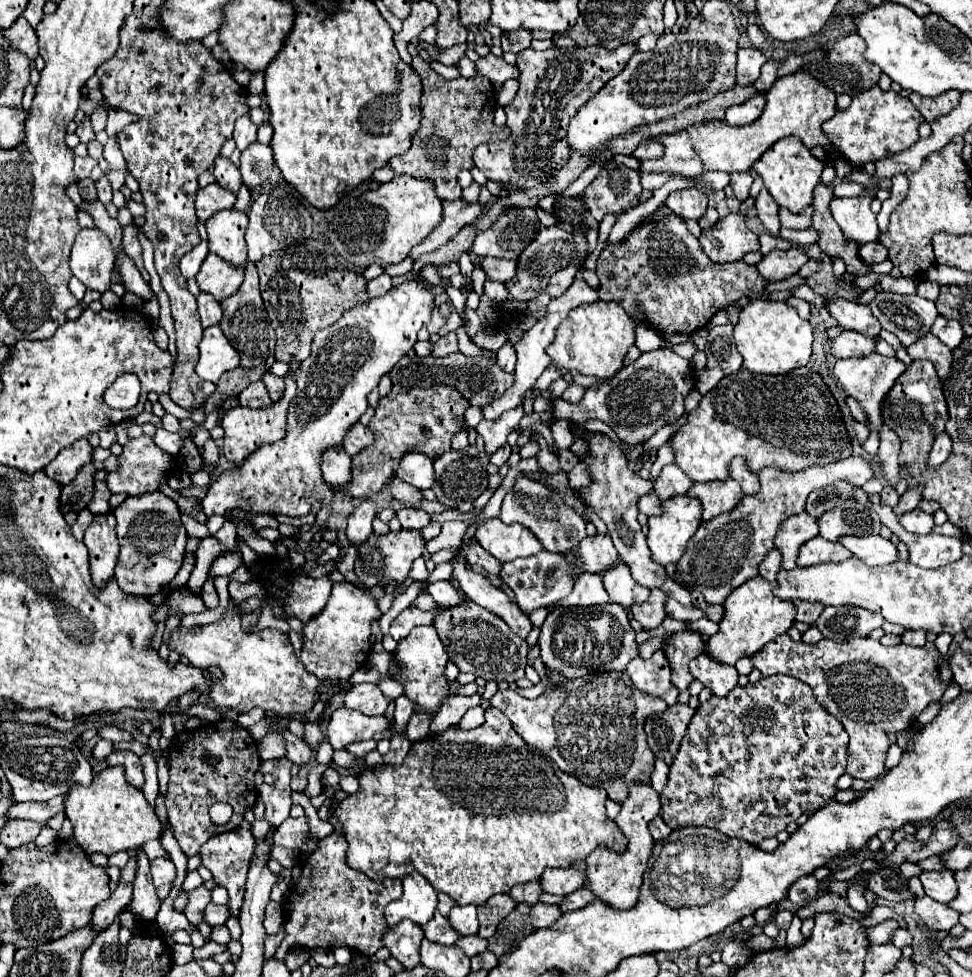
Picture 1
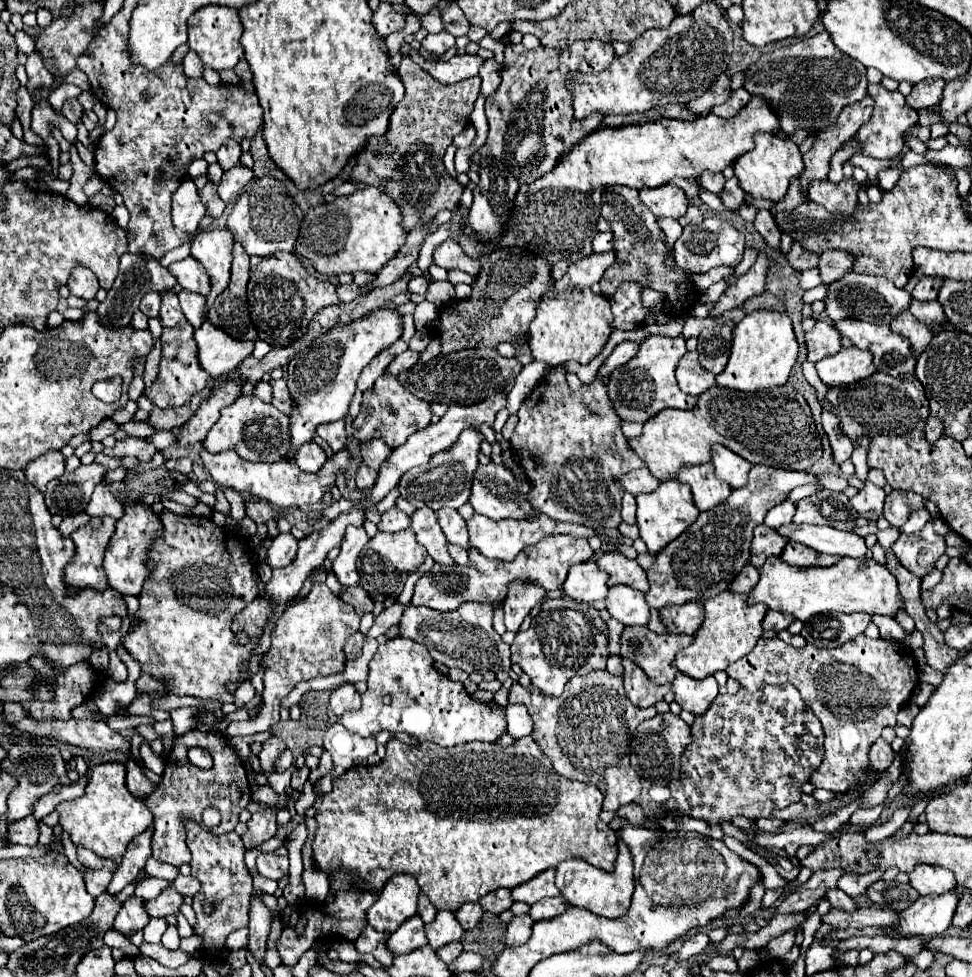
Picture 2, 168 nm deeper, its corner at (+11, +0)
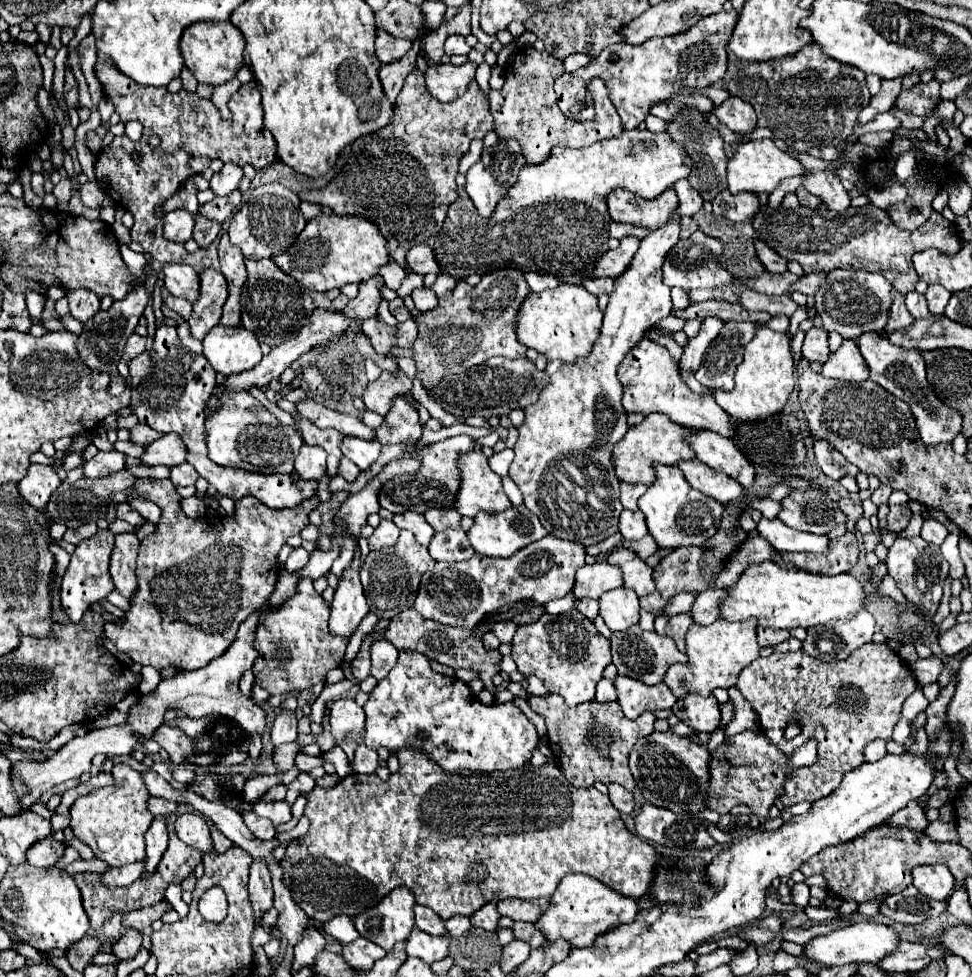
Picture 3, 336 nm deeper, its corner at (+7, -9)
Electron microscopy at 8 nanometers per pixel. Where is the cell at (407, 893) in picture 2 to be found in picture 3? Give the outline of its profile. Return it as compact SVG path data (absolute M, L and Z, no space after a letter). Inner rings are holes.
M405 887L393 889L379 905L365 909L353 919L361 937L389 951L397 941L407 941L413 929L415 897Z

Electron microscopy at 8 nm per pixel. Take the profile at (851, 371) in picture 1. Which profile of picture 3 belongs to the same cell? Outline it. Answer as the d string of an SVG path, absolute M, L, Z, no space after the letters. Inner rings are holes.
M845 339L841 347L835 353L831 353L831 357L823 363L821 375L859 383L869 379L869 367L857 349L857 343L851 339Z

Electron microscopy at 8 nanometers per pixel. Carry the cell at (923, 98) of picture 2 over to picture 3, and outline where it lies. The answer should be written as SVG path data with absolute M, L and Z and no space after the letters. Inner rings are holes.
M937 81L917 83L911 89L905 89L899 93L895 107L905 113L923 117L929 109L935 107L937 99L939 99L939 83Z

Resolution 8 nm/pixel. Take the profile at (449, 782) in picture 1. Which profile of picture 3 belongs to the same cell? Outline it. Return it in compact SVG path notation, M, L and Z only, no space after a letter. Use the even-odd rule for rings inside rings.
M401 749L399 755L399 763L401 763L401 771L391 775L387 781L381 781L375 773L371 775L359 775L359 773L351 773L349 777L341 779L335 787L315 787L313 791L305 793L307 797L307 805L305 805L305 817L311 821L311 827L307 831L307 835L295 839L293 843L287 845L285 849L285 857L281 861L281 869L283 869L283 883L291 889L293 893L293 901L315 921L325 923L337 915L347 915L347 917L357 917L357 913L369 909L371 905L377 905L391 889L395 887L407 887L409 891L413 891L415 901L419 905L425 905L429 909L433 909L441 919L449 919L453 915L471 915L475 913L479 907L483 907L489 901L499 901L499 899L533 899L533 897L551 897L559 885L559 881L569 875L569 873L585 873L591 875L595 879L599 879L601 883L605 883L607 887L615 889L617 893L625 895L625 897L633 897L633 899L641 899L649 893L649 887L655 879L655 869L661 861L661 853L645 843L643 839L639 839L637 835L629 833L627 827L623 825L617 809L613 809L611 801L607 795L599 793L595 787L587 787L587 789L577 789L573 787L561 769L553 767L551 763L543 765L543 767L533 767L533 765L525 765L525 769L513 769L513 771L505 771L505 773L493 773L493 775L449 775L449 773L441 773L441 769L437 769L437 765L433 765L433 761L429 761L429 757L425 757L423 753L409 753L409 749Z

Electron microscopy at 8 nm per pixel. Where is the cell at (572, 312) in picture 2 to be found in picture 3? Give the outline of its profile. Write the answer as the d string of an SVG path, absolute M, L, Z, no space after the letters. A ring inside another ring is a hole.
M559 283L555 289L545 289L541 293L529 293L521 307L517 309L515 333L517 339L547 355L549 361L561 359L565 363L575 361L577 357L587 357L597 333L601 329L603 313L597 307L597 297L585 291L581 285Z

